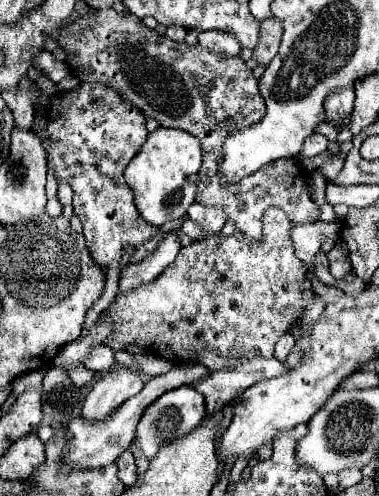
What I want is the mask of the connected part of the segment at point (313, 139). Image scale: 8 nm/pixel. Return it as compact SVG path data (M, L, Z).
M310 134L310 136L304 140L304 146L302 146L302 156L312 158L312 156L316 156L316 154L324 152L324 150L326 150L326 146L328 146L326 136L322 136L322 134Z

